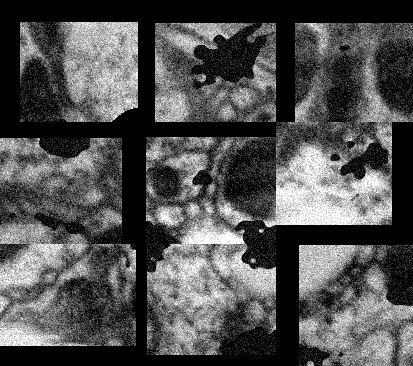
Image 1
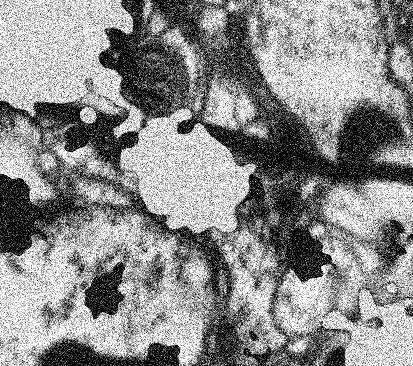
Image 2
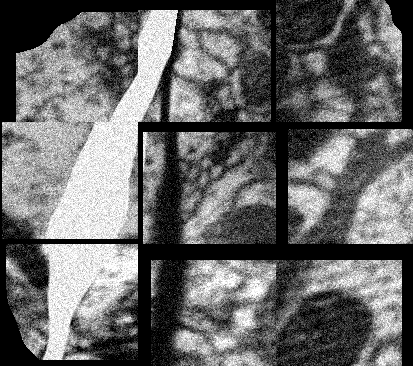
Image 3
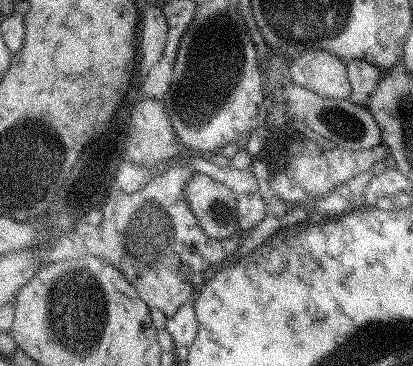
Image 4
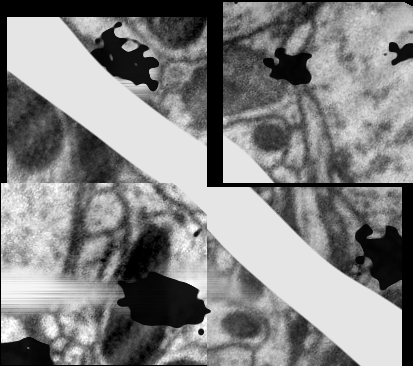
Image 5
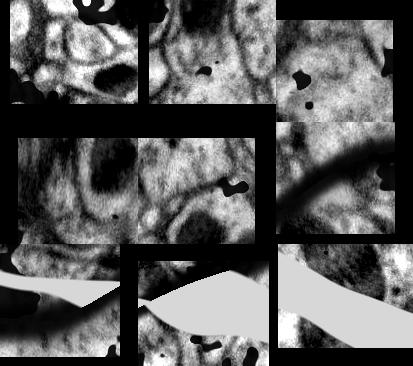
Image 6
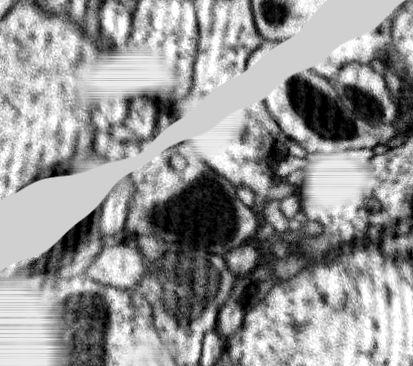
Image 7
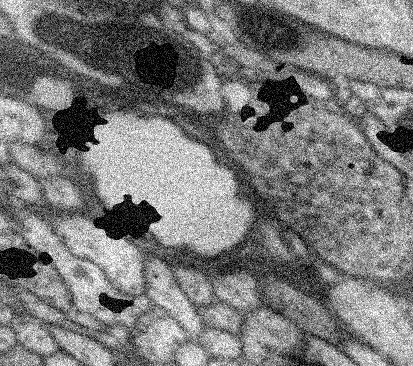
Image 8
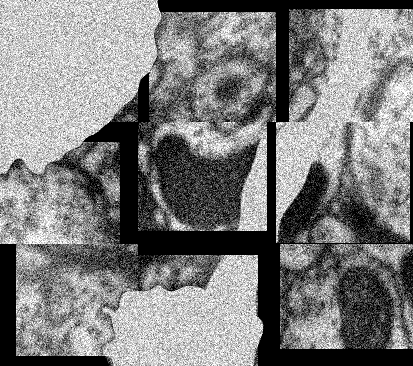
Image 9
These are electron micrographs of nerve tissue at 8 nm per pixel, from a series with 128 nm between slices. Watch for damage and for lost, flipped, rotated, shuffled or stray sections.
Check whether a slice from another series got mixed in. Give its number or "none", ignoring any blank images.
8

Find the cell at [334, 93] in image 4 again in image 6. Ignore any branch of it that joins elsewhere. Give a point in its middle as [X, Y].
[86, 41]

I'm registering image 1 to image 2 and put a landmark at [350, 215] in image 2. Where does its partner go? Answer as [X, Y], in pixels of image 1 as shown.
[183, 91]

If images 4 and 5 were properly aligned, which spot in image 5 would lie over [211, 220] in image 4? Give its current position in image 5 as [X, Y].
[268, 127]

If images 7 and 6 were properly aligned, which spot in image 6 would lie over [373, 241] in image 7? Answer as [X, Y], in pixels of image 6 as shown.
[36, 258]

